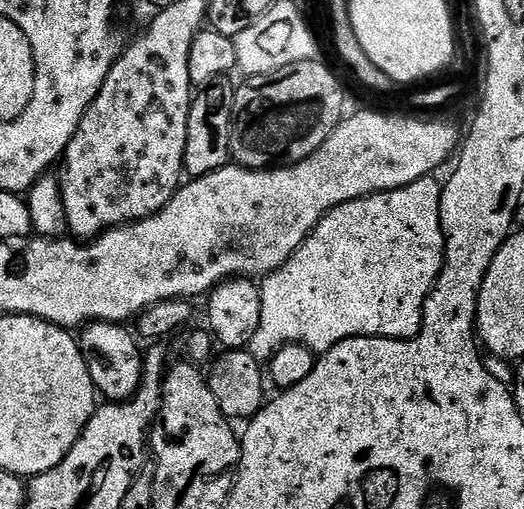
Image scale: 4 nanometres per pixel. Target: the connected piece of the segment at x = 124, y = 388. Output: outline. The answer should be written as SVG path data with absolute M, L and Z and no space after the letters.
M93 320L91 324L83 325L78 332L80 349L90 370L90 378L97 393L108 402L128 400L140 389L142 382L144 352L140 348L141 341L137 333L133 329L132 333L128 328L131 327L111 324L105 320Z

